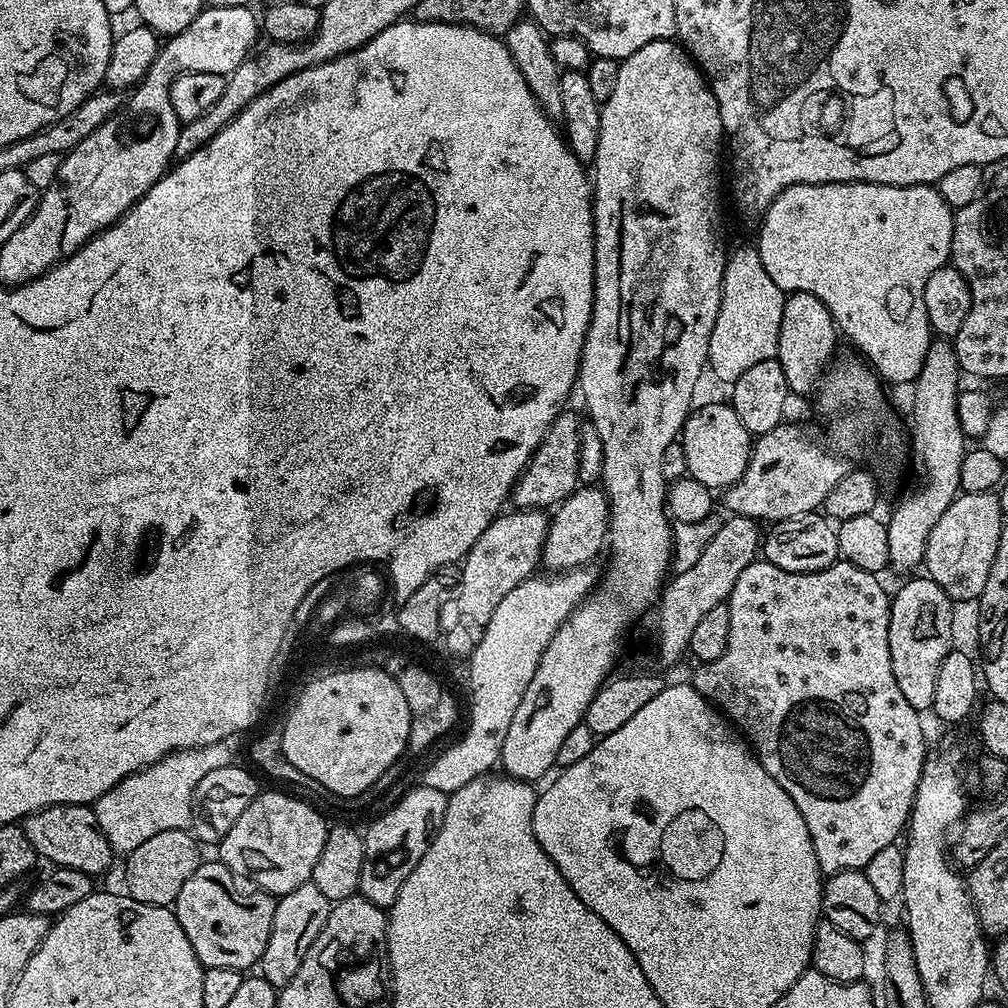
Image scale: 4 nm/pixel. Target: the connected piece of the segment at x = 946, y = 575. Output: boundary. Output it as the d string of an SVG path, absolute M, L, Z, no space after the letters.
M995 491L960 492L956 500L946 506L946 514L934 522L934 530L930 530L922 565L928 579L938 582L953 602L979 601L1005 522L1006 514L1000 509L1000 497Z

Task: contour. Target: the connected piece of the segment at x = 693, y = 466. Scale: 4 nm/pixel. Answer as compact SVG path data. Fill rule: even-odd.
M731 403L708 404L705 408L699 408L685 420L678 442L686 450L688 475L702 482L702 486L723 490L742 478L750 462L754 440L746 426L742 426L742 418L738 418Z

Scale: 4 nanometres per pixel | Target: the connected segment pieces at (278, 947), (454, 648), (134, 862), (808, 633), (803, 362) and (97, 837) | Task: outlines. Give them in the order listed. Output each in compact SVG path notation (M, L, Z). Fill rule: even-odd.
M310 882L298 886L298 890L290 890L290 894L276 900L270 938L258 965L259 975L264 976L266 982L270 982L279 990L288 985L294 974L298 974L298 966L302 966L302 958L306 958L310 946L323 930L332 906L333 901L328 900L326 894L322 894L322 890L318 890L318 886Z
M539 508L511 511L495 516L490 526L482 530L482 538L464 555L459 565L460 579L442 606L440 631L446 640L448 636L448 648L456 656L471 657L478 642L482 642L486 626L490 626L494 610L498 610L498 602L541 567L549 513Z
M182 829L164 830L143 842L126 856L124 864L124 884L126 895L138 902L163 908L175 905L182 885L202 863L201 845L191 831Z
M763 558L753 560L750 566L746 566L746 570L742 570L742 574L738 574L738 582L734 582L734 590L728 595L726 601L730 610L730 642L726 642L726 650L722 654L722 658L718 658L709 664L700 664L697 667L697 672L690 677L690 683L692 687L698 690L698 694L705 696L709 704L719 709L739 729L743 739L750 745L756 759L759 760L760 765L766 770L766 774L770 774L770 778L774 778L774 782L778 782L778 786L782 786L782 790L786 790L786 794L790 794L790 798L794 798L794 806L798 806L798 814L802 814L802 822L806 822L806 830L810 830L810 842L814 846L814 858L818 858L818 866L821 873L824 874L845 872L846 870L862 870L866 866L866 862L870 862L870 858L874 858L874 854L878 854L878 850L895 844L901 839L908 822L908 817L912 815L912 804L916 800L916 787L920 781L922 766L926 759L926 751L924 752L924 728L920 725L920 720L922 720L921 713L916 712L914 706L910 706L910 702L906 702L906 697L902 694L902 690L898 690L898 682L894 682L894 670L890 666L890 638L888 637L892 606L889 593L884 593L883 586L876 580L879 580L877 573L858 570L858 566L843 562L834 563L830 567L823 568L817 572L791 572L790 570L782 570L778 566L774 566L769 560Z
M794 292L787 297L782 310L781 329L775 359L786 374L786 386L793 397L813 395L818 381L829 367L828 359L836 348L838 329L830 310L814 294Z
M55 804L25 816L22 827L30 846L34 846L37 857L49 860L49 865L58 868L82 870L91 876L98 876L114 860L107 838L96 822L94 809L87 804Z

